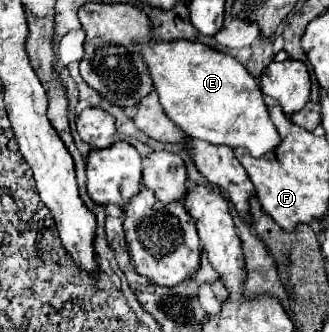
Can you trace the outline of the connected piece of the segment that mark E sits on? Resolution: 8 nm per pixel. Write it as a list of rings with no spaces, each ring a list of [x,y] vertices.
[[[191,40],[149,42],[137,50],[159,94],[159,104],[187,136],[231,148],[241,146],[255,158],[279,144],[257,80],[233,56]]]

